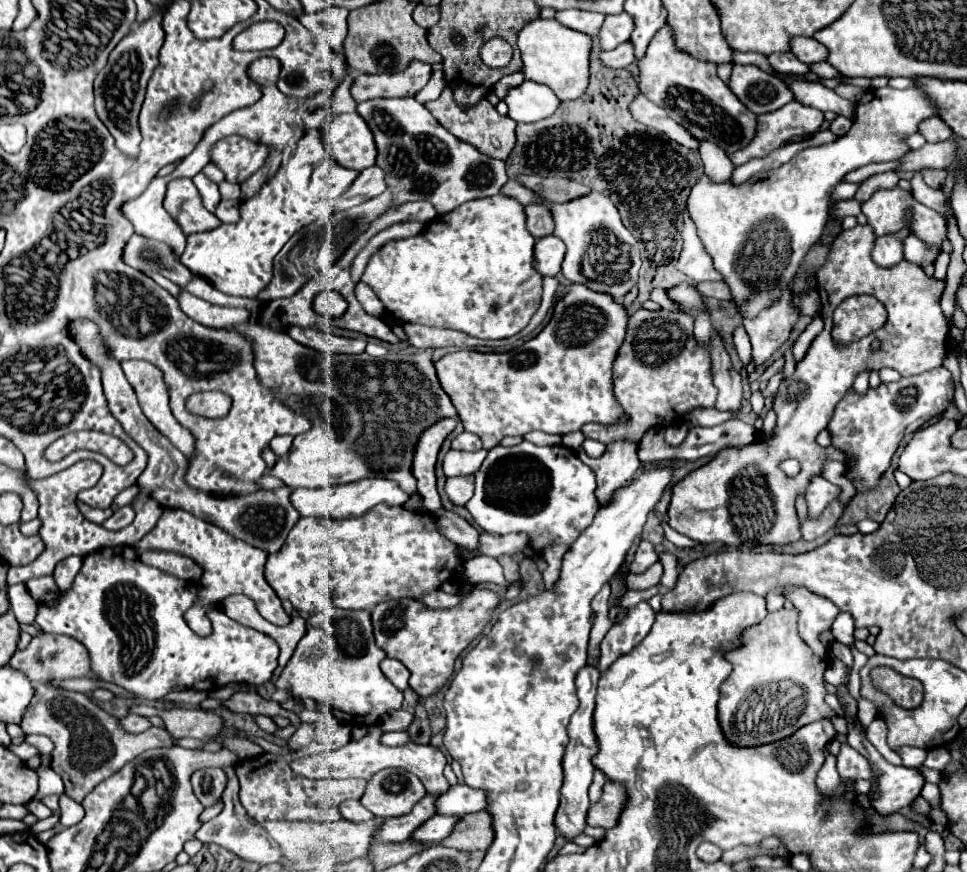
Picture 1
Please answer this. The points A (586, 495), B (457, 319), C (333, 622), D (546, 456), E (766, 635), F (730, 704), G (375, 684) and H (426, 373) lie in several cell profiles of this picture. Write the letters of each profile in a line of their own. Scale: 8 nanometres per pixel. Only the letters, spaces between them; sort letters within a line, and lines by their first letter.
A D
B
C G
E F
H

